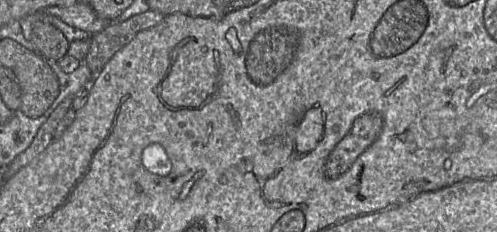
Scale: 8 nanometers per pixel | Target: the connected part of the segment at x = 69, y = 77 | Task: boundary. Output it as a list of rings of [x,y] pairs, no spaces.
[[[46,60],[51,66],[52,71],[56,74],[59,82],[60,92],[58,97],[52,103],[50,108],[43,115],[50,115],[52,111],[66,98],[73,98],[77,93],[83,89],[88,89],[90,83],[93,81],[93,74],[88,66],[81,62],[78,68],[70,73],[64,73],[57,62],[53,60]]]

